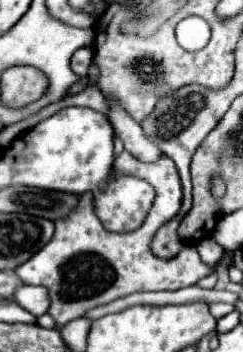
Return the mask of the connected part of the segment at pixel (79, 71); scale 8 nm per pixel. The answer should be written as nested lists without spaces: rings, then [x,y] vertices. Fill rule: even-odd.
[[[84,47],[84,49],[78,49],[72,59],[70,59],[70,67],[76,75],[80,77],[86,77],[86,69],[90,65],[90,59],[92,59],[92,49],[90,47]]]

